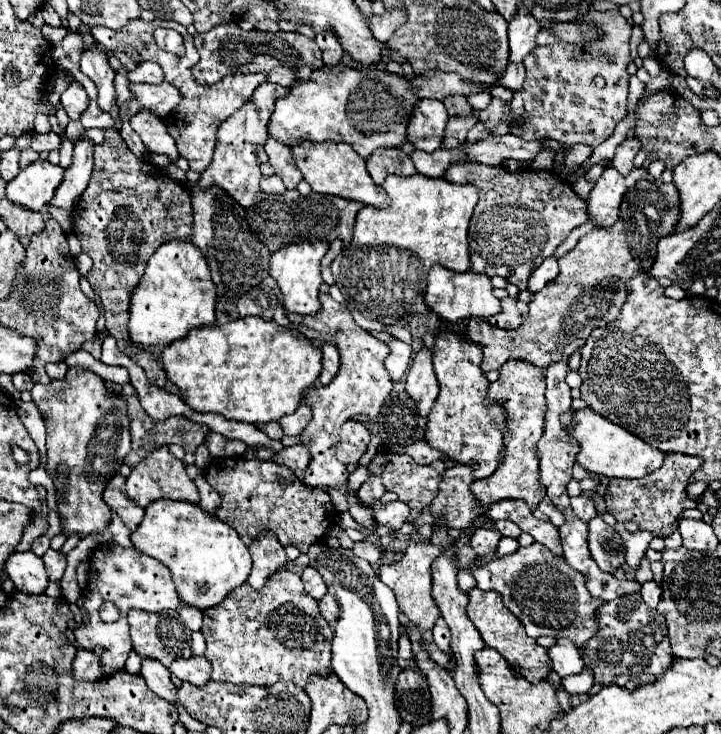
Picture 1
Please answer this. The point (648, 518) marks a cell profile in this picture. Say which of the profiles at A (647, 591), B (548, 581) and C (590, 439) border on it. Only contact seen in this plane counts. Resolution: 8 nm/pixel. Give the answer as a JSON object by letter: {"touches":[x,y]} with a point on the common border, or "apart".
{"A":"apart","B":"apart","C":{"touches":[642,476]}}

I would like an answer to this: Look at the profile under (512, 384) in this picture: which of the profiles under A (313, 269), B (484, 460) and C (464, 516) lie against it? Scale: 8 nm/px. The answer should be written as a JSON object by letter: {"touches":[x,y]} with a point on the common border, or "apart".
{"A":"apart","B":{"touches":[503,433]},"C":{"touches":[474,497]}}

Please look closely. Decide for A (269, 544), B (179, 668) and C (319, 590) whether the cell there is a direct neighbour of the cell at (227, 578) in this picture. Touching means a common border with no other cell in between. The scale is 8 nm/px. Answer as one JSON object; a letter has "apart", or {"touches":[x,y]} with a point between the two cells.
{"A":{"touches":[251,562]},"B":"apart","C":"apart"}

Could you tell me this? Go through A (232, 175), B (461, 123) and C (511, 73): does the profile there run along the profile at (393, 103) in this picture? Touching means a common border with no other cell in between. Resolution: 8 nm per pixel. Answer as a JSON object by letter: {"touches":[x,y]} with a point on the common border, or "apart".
{"A":{"touches":[273,111]},"B":"apart","C":"apart"}

